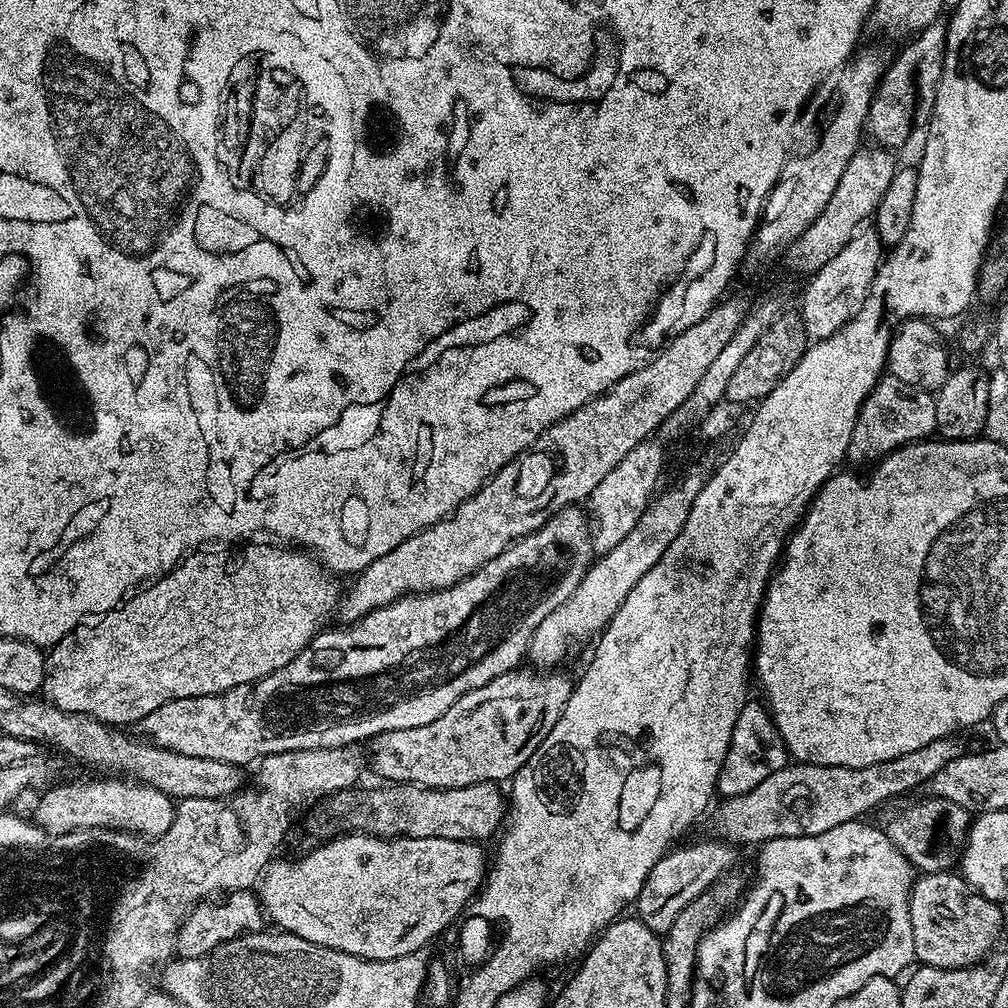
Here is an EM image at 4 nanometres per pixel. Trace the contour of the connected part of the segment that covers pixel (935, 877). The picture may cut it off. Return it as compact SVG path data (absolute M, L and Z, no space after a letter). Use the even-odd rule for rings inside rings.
M956 870L917 875L908 905L916 960L921 965L968 968L971 964L981 963L1004 928L1004 912L1000 909L1003 907L997 901L975 892Z

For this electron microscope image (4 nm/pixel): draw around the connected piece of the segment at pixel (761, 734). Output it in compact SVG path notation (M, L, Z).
M763 703L744 704L738 714L738 722L734 722L734 730L730 734L728 753L716 779L716 792L724 798L746 794L754 790L758 782L766 782L766 778L770 778L774 770L782 770L788 763L788 749L785 748L767 707Z

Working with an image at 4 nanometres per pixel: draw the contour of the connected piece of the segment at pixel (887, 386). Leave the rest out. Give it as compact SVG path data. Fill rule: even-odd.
M891 374L881 376L860 407L860 413L854 422L854 434L848 443L847 459L876 462L906 444L929 439L936 432L935 406L936 397L933 393L906 386L906 382Z

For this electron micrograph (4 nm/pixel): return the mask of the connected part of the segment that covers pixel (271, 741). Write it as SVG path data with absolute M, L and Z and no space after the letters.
M580 506L563 508L558 514L554 514L542 525L537 532L531 532L516 540L498 558L490 558L490 562L478 569L474 574L470 574L462 582L458 582L449 588L443 588L437 592L421 592L410 596L403 596L400 600L390 602L381 608L375 608L370 614L363 616L361 620L349 623L344 628L336 628L333 632L321 630L316 637L308 643L307 648L303 648L295 658L282 670L270 674L266 678L257 680L254 684L243 684L234 686L225 692L219 692L213 696L195 696L194 698L174 698L170 702L162 702L158 710L150 710L146 718L138 722L139 735L150 744L156 744L159 748L169 748L172 752L186 754L190 758L210 758L220 760L224 764L239 764L248 766L248 763L259 762L264 756L282 754L284 751L306 751L311 748L346 748L356 746L359 740L364 742L371 741L373 736L389 732L390 730L410 730L414 726L426 726L434 722L434 718L442 718L454 702L462 694L474 690L478 686L486 686L494 678L502 674L519 669L520 659L523 661L528 654L528 643L532 641L534 630L538 630L538 622L546 618L546 614L558 610L574 590L582 582L582 578L594 563L594 549L592 547L592 530L589 517L585 509Z

